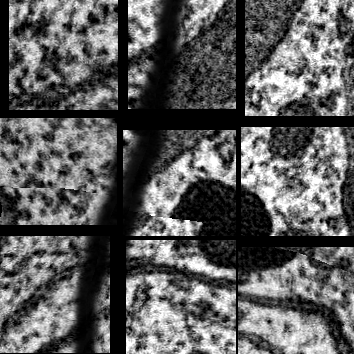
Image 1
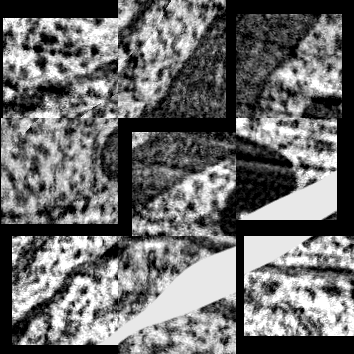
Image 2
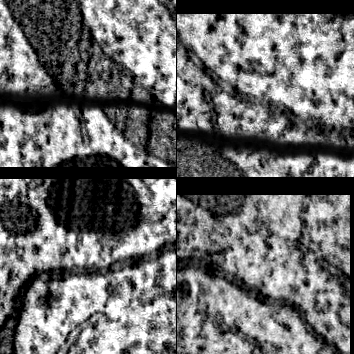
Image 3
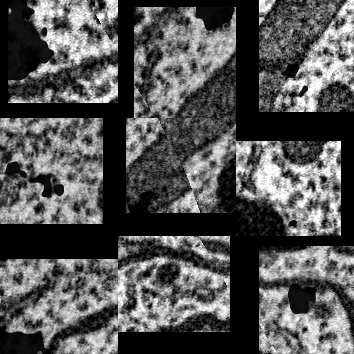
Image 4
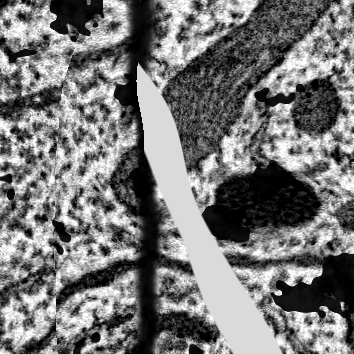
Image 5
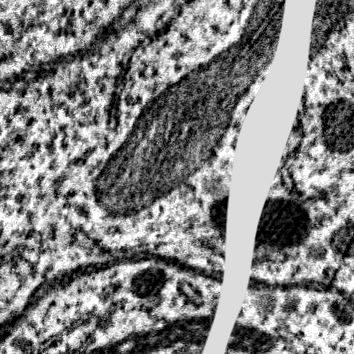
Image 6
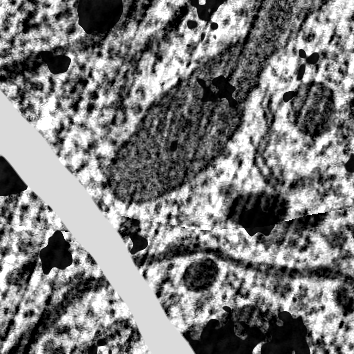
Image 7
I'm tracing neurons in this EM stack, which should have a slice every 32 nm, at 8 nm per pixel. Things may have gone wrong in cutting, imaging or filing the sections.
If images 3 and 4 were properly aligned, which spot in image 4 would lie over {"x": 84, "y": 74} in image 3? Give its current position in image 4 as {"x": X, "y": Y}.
{"x": 281, "y": 46}

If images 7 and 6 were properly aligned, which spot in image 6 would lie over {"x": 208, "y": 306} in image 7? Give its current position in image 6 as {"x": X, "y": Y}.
{"x": 152, "y": 313}

